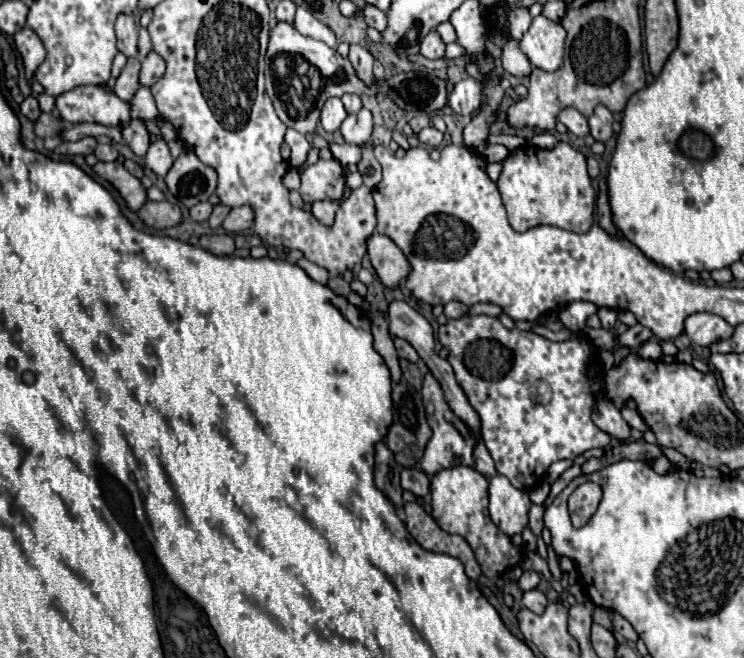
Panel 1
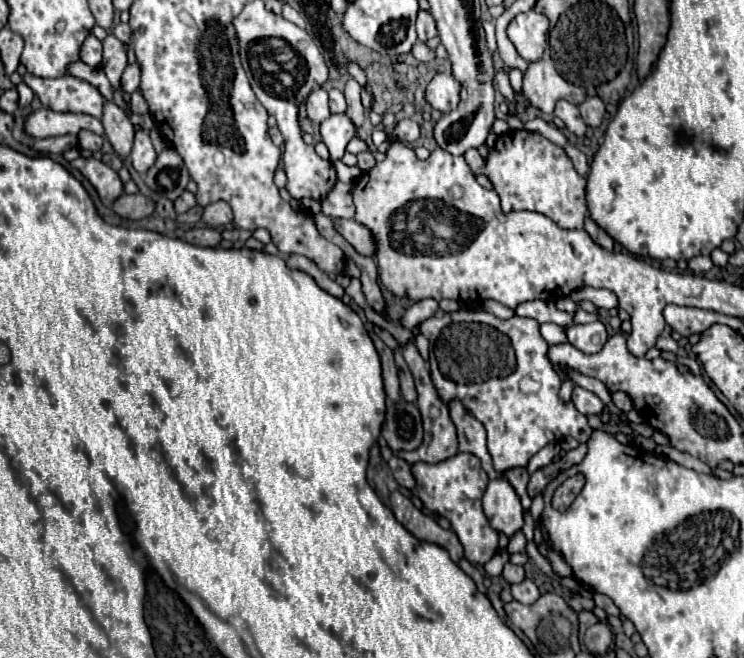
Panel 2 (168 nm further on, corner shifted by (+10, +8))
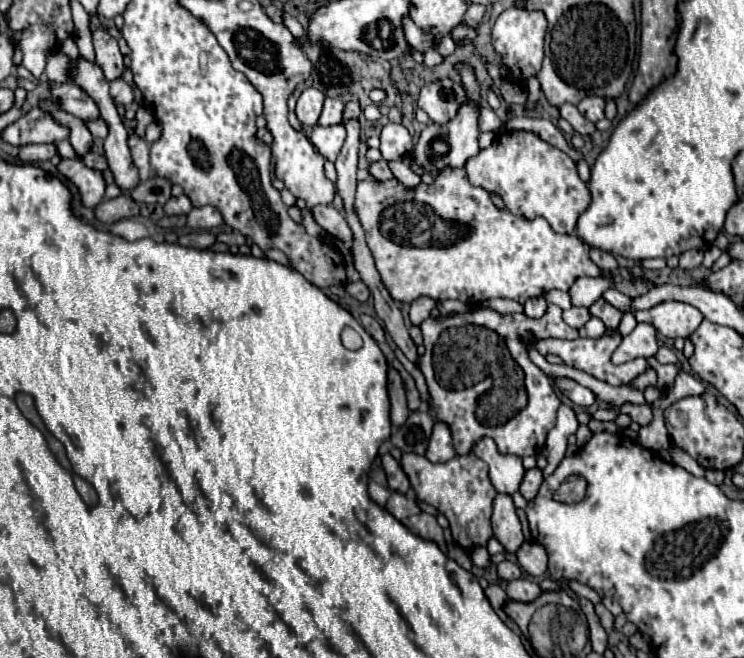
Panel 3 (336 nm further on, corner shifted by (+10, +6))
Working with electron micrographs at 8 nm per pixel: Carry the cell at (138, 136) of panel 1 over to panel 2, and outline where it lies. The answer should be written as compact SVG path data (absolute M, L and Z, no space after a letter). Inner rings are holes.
M106 102L102 124L104 124L106 136L108 136L114 152L120 158L126 158L132 150L132 140L134 140L134 126L132 126L130 118L126 116L126 112L120 106L116 106L114 102Z

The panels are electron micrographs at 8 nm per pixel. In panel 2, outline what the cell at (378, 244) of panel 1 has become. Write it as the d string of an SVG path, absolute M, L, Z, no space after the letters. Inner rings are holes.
M332 218L332 224L356 248L356 252L360 252L364 256L374 254L376 242L374 242L370 230L366 230L362 224L358 224L356 220L344 220L344 218Z

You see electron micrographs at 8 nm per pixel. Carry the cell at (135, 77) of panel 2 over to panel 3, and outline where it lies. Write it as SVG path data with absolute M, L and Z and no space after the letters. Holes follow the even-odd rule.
M116 78L110 82L110 94L116 102L116 106L130 106L134 102L134 90L124 78Z

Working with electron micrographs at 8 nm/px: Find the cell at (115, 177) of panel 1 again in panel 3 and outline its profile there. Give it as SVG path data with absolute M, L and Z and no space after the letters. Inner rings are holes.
M80 158L78 160L62 160L58 164L58 170L78 186L80 196L84 206L88 208L96 208L104 194L106 194L106 182L100 170L92 170L88 168Z

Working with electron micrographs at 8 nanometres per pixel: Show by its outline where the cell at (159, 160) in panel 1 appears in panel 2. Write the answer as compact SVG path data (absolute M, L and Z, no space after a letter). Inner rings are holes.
M138 130L136 132L136 138L134 138L134 146L132 146L132 166L136 172L140 174L146 174L148 168L154 164L156 160L156 150L150 142L150 136L146 130Z

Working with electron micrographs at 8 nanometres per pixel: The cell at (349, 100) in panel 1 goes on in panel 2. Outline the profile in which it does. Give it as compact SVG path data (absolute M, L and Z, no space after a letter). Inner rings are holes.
M330 90L330 112L332 114L342 114L346 112L346 100L344 100L344 94L340 90Z

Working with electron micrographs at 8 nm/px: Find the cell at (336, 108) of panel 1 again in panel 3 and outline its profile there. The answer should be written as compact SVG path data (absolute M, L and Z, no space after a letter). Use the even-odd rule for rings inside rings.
M306 88L296 104L296 116L302 124L310 124L314 126L320 118L322 112L322 104L324 104L324 94L320 90L314 88Z

